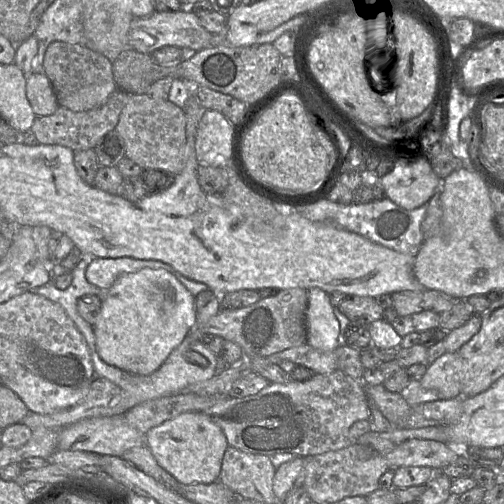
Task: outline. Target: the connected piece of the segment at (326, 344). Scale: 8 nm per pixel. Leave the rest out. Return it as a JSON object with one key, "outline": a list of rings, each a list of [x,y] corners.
{"outline":[[[320,288],[308,289],[306,310],[307,343],[321,351],[334,351],[338,347],[340,325],[327,292]]]}

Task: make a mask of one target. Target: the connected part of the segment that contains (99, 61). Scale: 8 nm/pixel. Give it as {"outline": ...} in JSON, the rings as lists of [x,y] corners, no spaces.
{"outline":[[[51,42],[44,54],[43,73],[51,82],[59,106],[74,112],[100,106],[118,90],[113,79],[112,61],[81,43]]]}

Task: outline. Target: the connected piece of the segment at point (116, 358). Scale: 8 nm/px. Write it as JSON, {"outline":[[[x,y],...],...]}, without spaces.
{"outline":[[[143,268],[119,276],[102,300],[95,324],[95,346],[102,360],[132,374],[157,370],[197,325],[195,297],[164,269]]]}

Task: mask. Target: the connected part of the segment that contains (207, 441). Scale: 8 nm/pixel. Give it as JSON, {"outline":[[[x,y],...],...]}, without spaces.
{"outline":[[[183,412],[145,434],[145,443],[158,464],[182,484],[207,484],[219,479],[228,441],[222,429],[204,412]]]}

